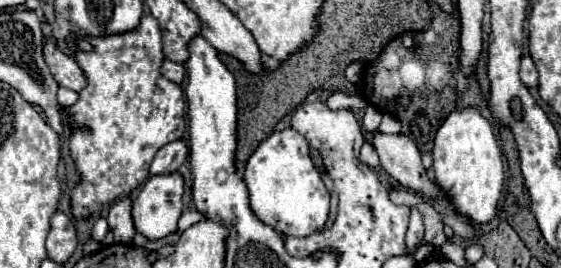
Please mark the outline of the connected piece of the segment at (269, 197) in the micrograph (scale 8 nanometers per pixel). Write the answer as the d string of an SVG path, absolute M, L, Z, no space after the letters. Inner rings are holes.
M292 128L272 132L266 140L262 140L262 144L258 144L246 164L244 182L250 192L250 206L254 214L280 234L310 236L322 230L328 220L330 192L310 160L308 142Z

